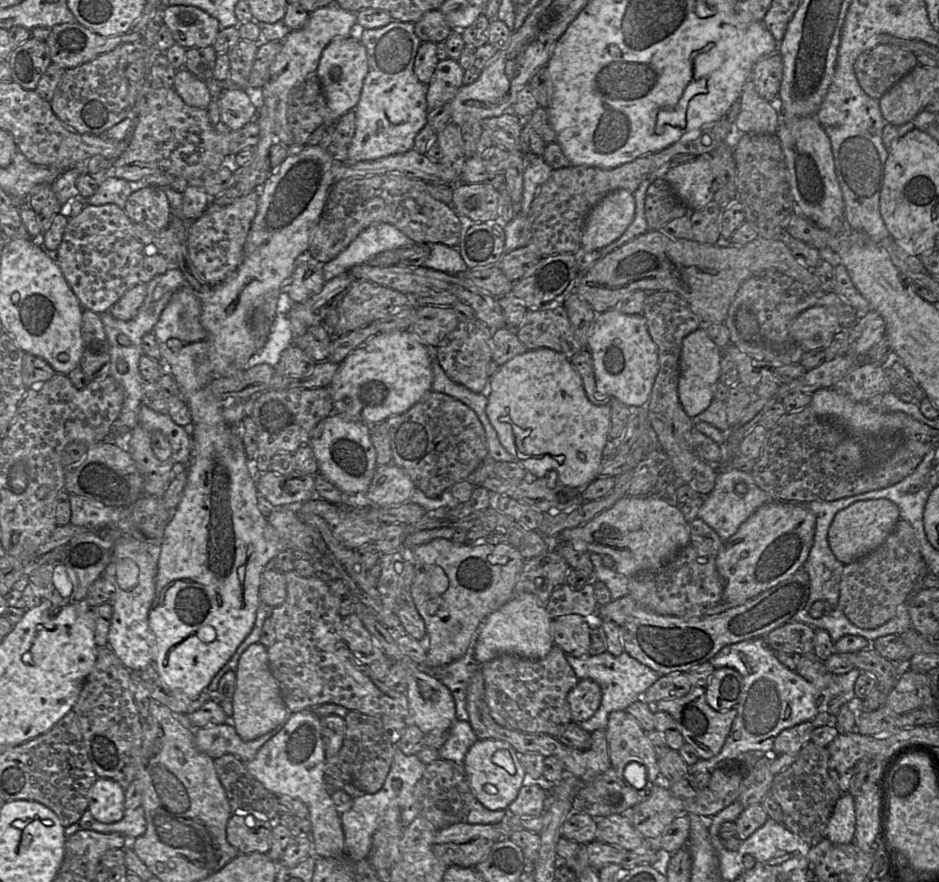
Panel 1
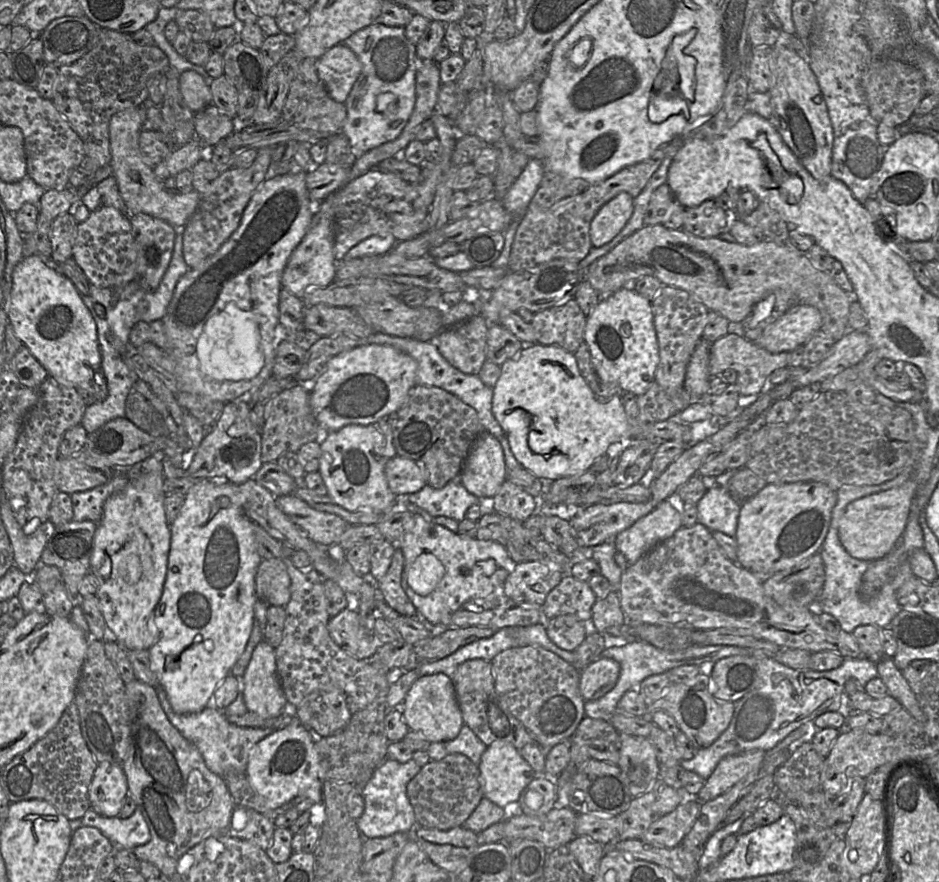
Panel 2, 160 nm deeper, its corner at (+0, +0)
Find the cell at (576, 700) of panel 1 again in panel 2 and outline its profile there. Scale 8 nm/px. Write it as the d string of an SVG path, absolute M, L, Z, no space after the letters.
M599 658L580 671L579 690L585 701L603 697L617 684L620 664L610 658Z

